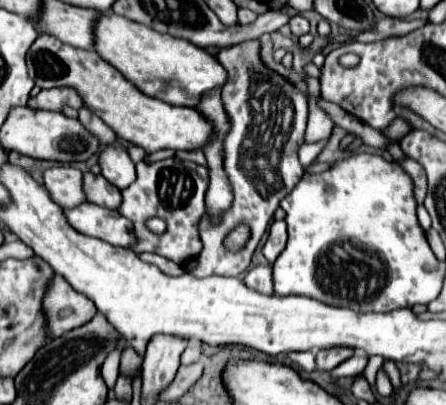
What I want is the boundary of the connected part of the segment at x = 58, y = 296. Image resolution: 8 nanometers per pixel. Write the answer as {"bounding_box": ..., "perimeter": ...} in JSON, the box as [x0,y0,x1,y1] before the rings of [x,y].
{"bounding_box":[44,276,96,338],"perimeter":[[[54,276],[44,296],[44,310],[50,322],[50,336],[58,338],[68,330],[74,330],[92,320],[96,306],[88,296],[76,292],[64,278]]]}

